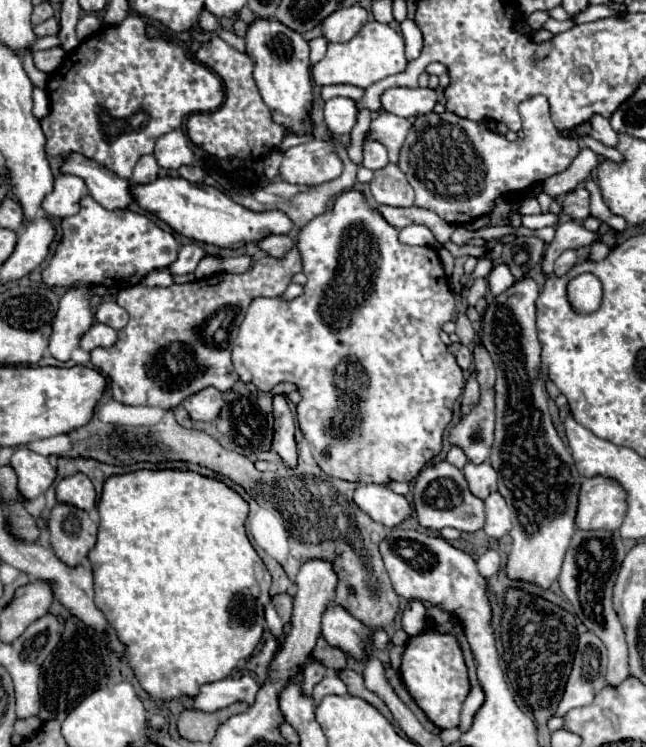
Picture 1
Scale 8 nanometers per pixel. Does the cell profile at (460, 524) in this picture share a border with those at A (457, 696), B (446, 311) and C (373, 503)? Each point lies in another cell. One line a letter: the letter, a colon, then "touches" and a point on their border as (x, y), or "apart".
A: apart
B: touches (419, 472)
C: touches (411, 504)

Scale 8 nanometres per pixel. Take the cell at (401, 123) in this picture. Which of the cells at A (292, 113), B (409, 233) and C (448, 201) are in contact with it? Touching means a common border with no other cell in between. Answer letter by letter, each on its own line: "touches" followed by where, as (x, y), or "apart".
A: apart
B: apart
C: touches (404, 141)

